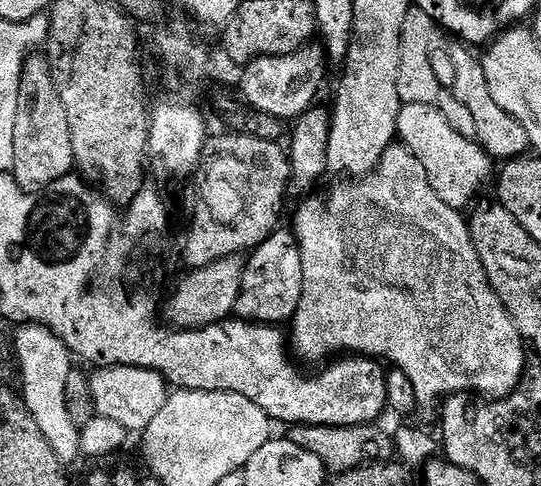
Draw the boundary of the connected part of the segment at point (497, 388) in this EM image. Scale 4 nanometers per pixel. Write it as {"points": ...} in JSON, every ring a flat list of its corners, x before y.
{"points":[[392,145,388,147,387,151,383,154,383,159,380,160,379,166,369,175,364,175,352,187,347,187,344,191,335,191,327,199,327,208,323,208,321,204,315,199,307,199,295,211,295,224,293,230,295,233,295,243,297,250,301,253,301,273,303,274,303,292,301,293,301,301,297,305,297,313,294,319,290,320,289,328,289,347,296,355,299,354,303,359,323,359,328,357,338,356,340,353,354,353,359,357,374,357,379,361,386,361,388,364,394,365,396,368,401,369,409,377,409,381,413,381,413,389,415,390,416,404,422,403,435,403,438,404,444,397,451,395,461,395,464,393,474,393,480,397,502,397,511,394,511,391,518,386,520,379,525,370,525,362,523,363,523,347,525,351,525,340,520,335,517,325,509,317,509,313,503,308,503,302,497,297,497,293,489,285,485,269,481,265,481,257,477,253,477,249,473,245,473,237,471,236,471,228,468,220,464,218,460,212,454,211,449,205,445,205,445,201,441,201,441,197,437,197,437,193,433,193,433,185,429,185,429,181,425,177,425,169,421,169,421,161,417,161,417,157,413,157,413,153,405,146]]}

